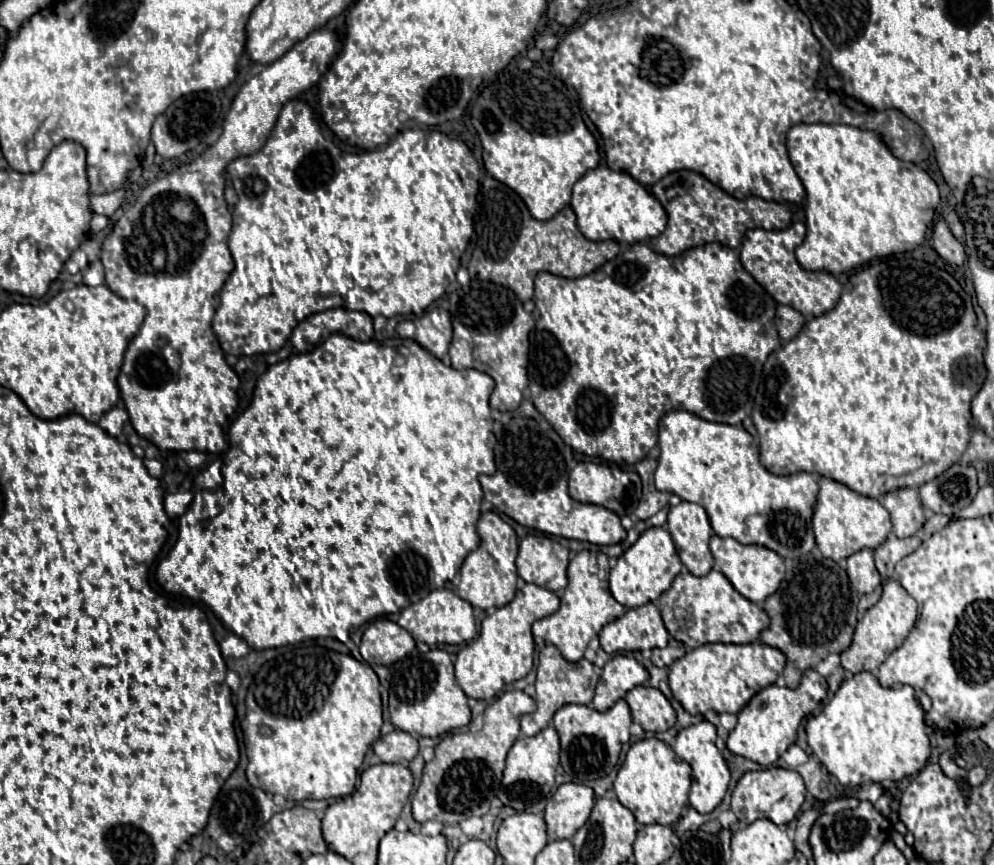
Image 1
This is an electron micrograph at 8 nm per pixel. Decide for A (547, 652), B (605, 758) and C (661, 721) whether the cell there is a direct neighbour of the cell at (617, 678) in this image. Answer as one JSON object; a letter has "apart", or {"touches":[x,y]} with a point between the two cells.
{"A":{"touches":[595,687]},"B":{"touches":[607,708]},"C":{"touches":[632,688]}}

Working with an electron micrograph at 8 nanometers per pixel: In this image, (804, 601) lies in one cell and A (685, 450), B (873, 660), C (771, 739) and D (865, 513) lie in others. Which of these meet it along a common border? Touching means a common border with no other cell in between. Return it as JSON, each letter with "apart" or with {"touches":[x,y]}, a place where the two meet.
{"A":{"touches":[805,554]},"B":{"touches":[852,637]},"C":{"touches":[799,682]},"D":{"touches":[828,557]}}

